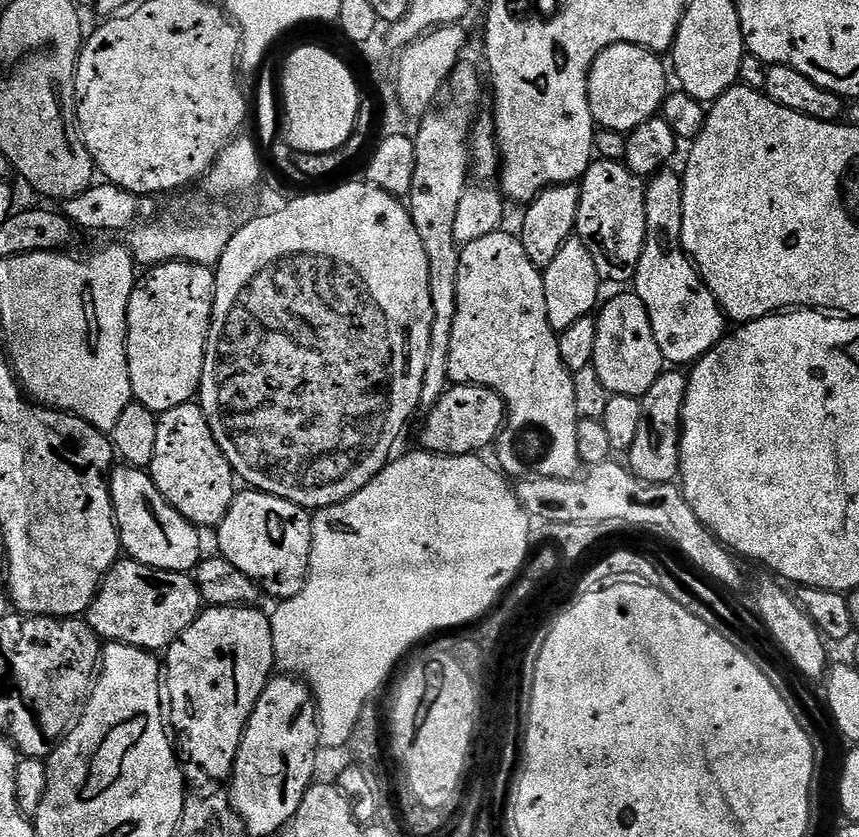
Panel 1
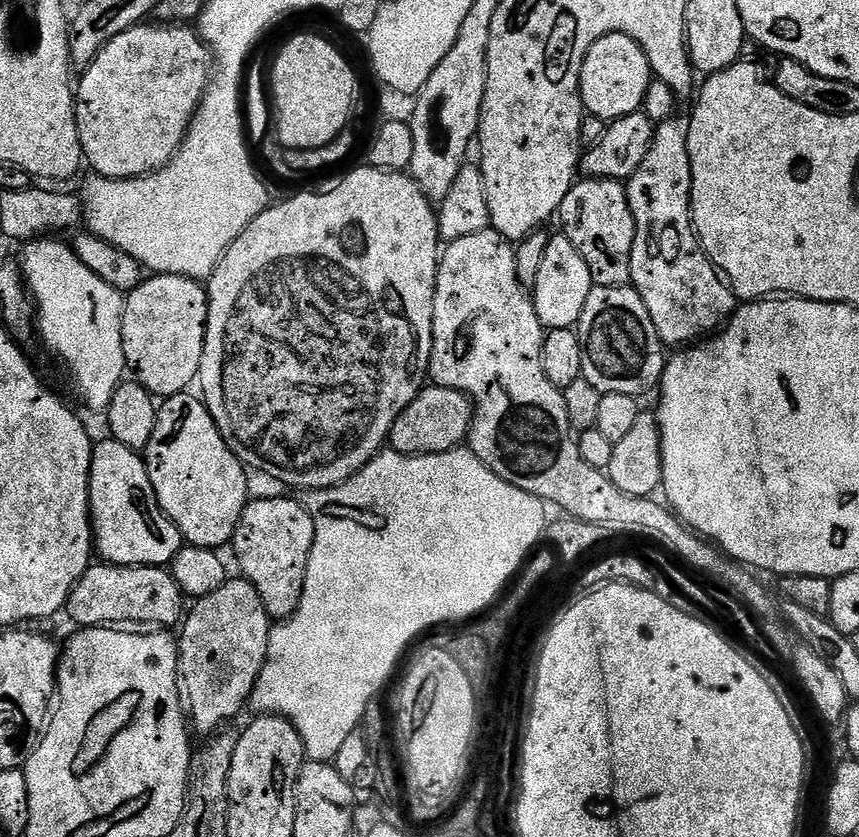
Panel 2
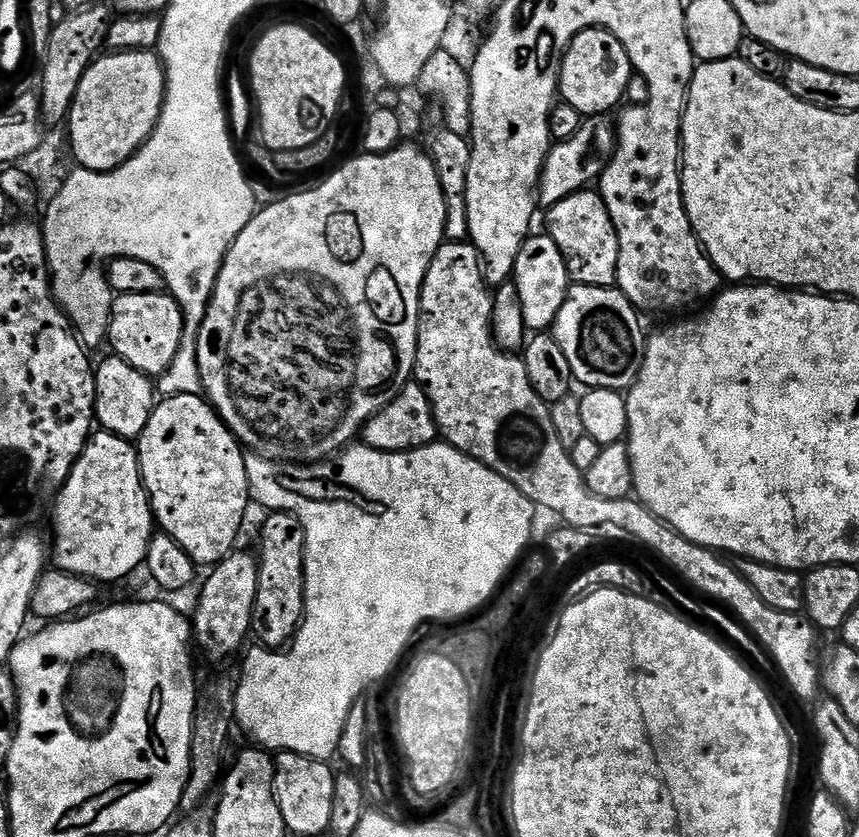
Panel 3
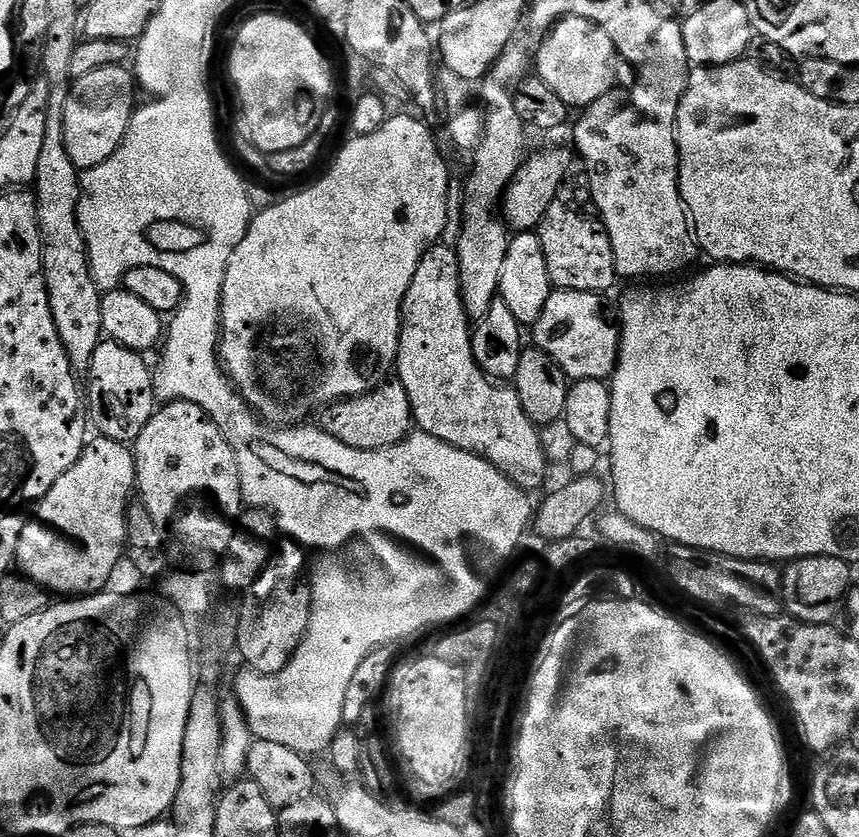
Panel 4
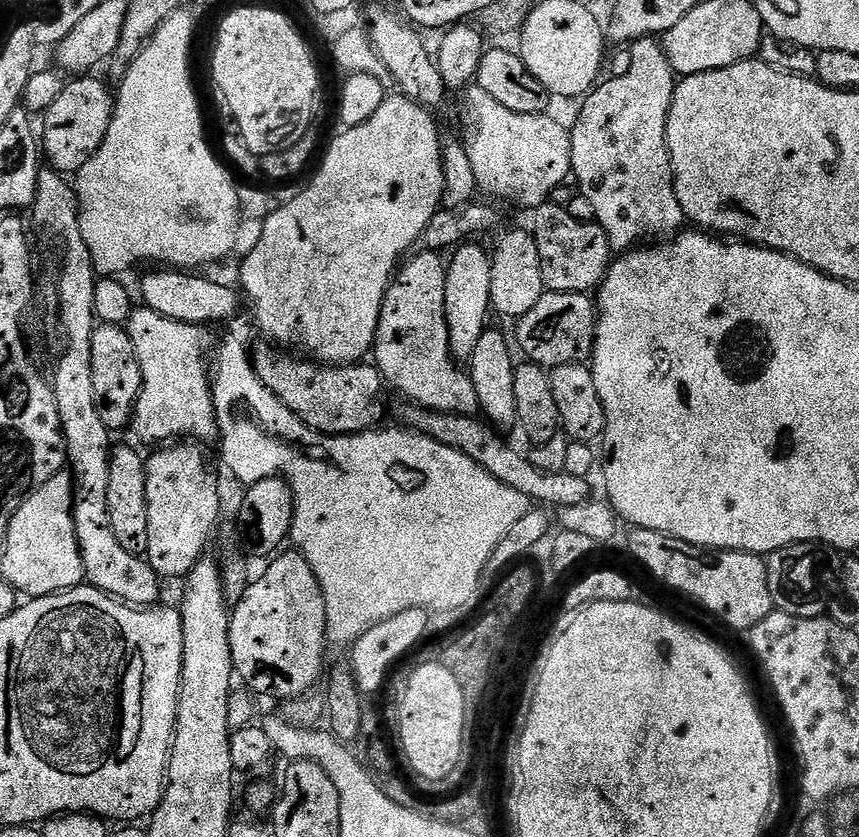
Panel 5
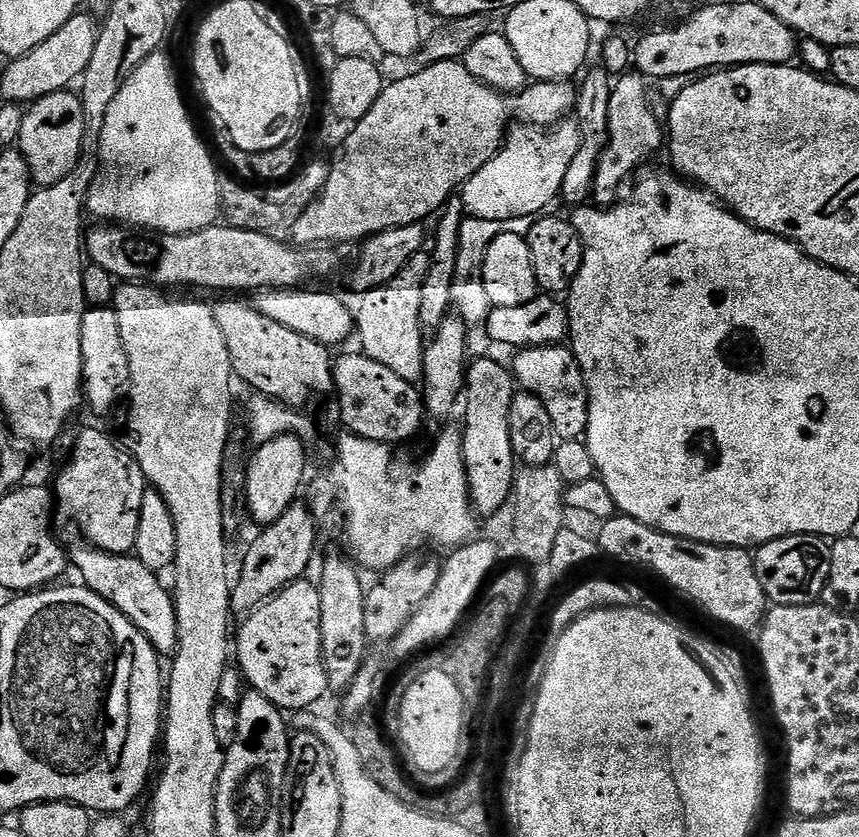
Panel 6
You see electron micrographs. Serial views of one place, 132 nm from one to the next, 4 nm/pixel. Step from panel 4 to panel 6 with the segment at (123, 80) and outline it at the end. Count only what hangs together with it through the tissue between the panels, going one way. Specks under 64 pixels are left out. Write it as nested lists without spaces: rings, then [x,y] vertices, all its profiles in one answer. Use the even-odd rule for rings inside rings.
[[[75,91],[55,92],[35,101],[25,111],[18,151],[28,174],[37,185],[47,186],[62,182],[80,161],[83,134],[83,102]]]

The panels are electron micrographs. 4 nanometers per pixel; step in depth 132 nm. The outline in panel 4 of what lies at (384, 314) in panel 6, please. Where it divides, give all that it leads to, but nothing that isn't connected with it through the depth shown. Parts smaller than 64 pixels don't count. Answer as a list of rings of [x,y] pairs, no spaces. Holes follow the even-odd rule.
[[[437,242],[425,250],[418,262],[410,290],[406,290],[404,304],[400,307],[400,345],[394,372],[400,384],[406,386],[415,427],[450,446],[483,456],[525,490],[540,488],[544,484],[544,475],[550,469],[550,461],[542,450],[540,428],[522,408],[515,387],[494,382],[480,369],[472,349],[472,330],[462,298],[456,249]]]

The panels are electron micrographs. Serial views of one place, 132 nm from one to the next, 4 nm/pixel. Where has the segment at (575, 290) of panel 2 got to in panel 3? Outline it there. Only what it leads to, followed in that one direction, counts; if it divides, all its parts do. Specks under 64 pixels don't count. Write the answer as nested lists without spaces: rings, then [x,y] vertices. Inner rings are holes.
[[[532,234],[525,241],[522,250],[518,250],[518,262],[514,273],[514,283],[518,286],[518,298],[522,298],[522,318],[526,318],[529,333],[540,334],[551,329],[553,322],[562,310],[562,302],[566,302],[566,294],[570,287],[566,258],[562,258],[562,250],[558,250],[558,242],[546,234]]]

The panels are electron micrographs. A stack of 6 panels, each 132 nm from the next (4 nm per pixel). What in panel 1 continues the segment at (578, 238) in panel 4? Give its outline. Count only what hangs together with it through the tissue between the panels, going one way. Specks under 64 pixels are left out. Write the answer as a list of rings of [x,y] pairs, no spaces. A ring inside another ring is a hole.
[[[593,159],[579,181],[578,218],[575,235],[590,250],[601,281],[624,284],[635,281],[646,242],[646,184],[619,160]]]

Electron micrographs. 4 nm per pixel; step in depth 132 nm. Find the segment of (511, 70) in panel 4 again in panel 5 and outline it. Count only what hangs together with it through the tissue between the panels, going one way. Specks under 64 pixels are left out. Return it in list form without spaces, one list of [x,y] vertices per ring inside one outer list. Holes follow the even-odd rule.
[[[465,242],[451,253],[447,261],[446,274],[446,326],[452,358],[457,362],[471,361],[474,349],[486,330],[488,312],[492,308],[490,298],[490,274],[492,258],[489,249],[484,249],[480,242]]]

